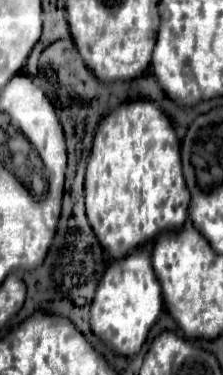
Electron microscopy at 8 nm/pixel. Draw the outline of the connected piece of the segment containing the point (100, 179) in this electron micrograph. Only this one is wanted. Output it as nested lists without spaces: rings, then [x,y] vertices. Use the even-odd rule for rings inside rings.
[[[132,99],[112,109],[94,133],[86,165],[86,217],[110,257],[124,257],[164,229],[180,229],[190,193],[182,177],[180,143],[168,115],[150,99]]]

